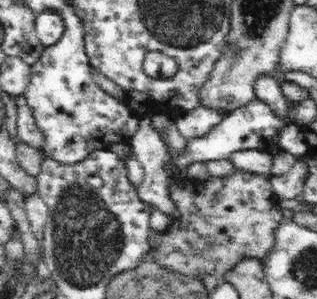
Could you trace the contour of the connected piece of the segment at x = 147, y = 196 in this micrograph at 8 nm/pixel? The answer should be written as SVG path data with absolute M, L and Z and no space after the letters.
M145 115L140 130L131 141L132 155L144 169L143 181L137 188L138 196L160 210L166 218L171 218L176 212L176 203L164 169L164 162L171 158L170 145L163 133L152 127L150 115Z

